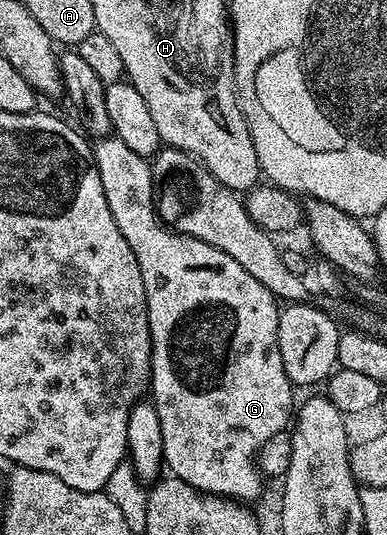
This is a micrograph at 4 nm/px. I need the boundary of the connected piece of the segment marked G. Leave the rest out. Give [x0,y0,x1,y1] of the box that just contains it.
[92,137,295,501]

